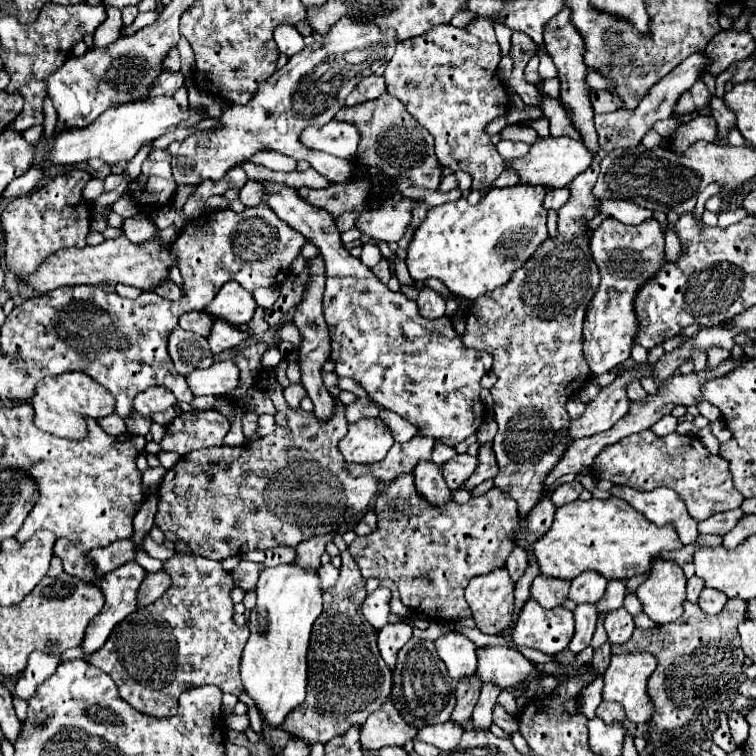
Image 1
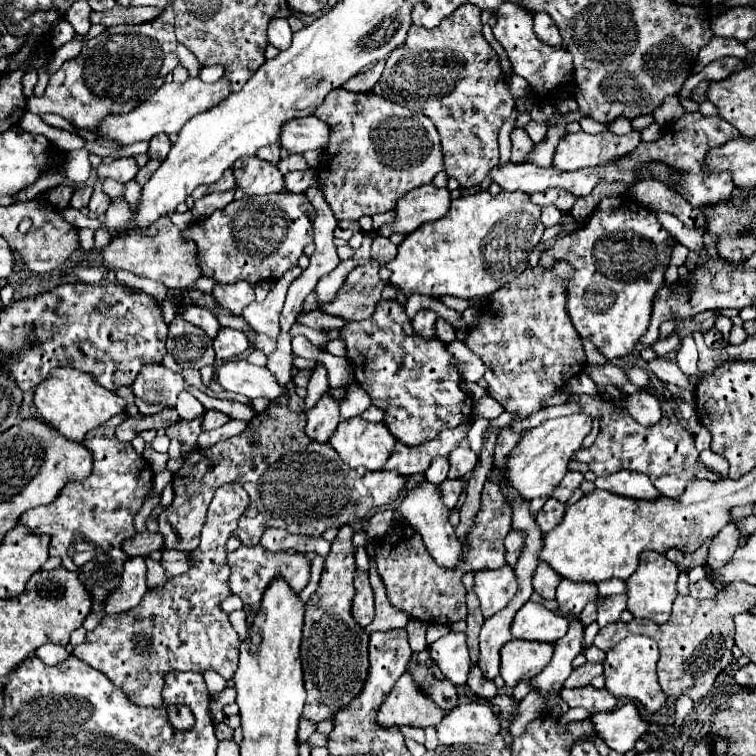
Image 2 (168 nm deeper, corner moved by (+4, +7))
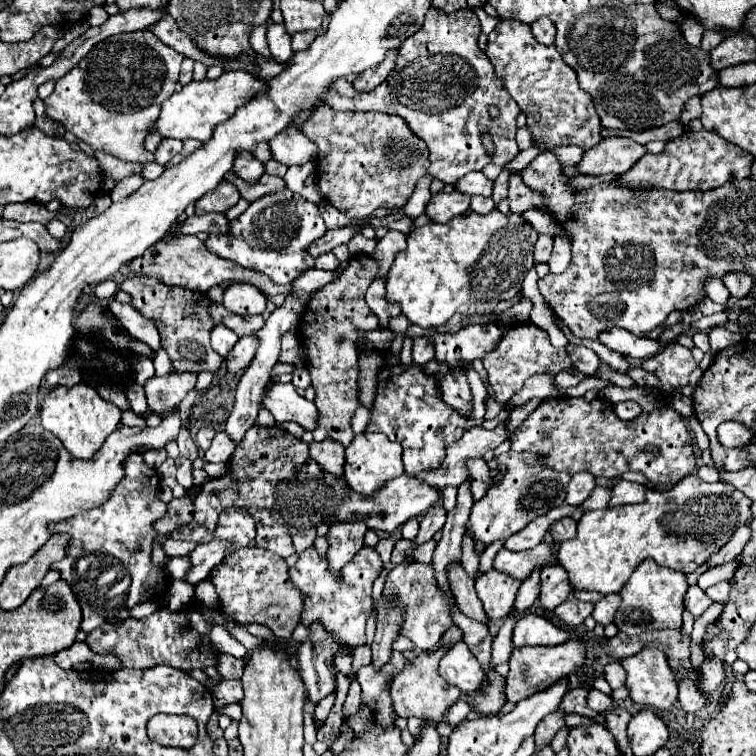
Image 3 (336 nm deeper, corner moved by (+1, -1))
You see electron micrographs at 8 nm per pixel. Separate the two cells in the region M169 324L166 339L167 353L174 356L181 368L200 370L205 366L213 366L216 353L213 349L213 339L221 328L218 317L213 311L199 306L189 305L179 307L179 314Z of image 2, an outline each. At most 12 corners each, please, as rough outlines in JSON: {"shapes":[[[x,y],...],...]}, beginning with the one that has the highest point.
{"shapes":[[[199,306],[179,307],[183,320],[198,326],[210,339],[221,328],[213,311]],[[180,315],[165,345],[181,368],[213,366],[213,339]]]}

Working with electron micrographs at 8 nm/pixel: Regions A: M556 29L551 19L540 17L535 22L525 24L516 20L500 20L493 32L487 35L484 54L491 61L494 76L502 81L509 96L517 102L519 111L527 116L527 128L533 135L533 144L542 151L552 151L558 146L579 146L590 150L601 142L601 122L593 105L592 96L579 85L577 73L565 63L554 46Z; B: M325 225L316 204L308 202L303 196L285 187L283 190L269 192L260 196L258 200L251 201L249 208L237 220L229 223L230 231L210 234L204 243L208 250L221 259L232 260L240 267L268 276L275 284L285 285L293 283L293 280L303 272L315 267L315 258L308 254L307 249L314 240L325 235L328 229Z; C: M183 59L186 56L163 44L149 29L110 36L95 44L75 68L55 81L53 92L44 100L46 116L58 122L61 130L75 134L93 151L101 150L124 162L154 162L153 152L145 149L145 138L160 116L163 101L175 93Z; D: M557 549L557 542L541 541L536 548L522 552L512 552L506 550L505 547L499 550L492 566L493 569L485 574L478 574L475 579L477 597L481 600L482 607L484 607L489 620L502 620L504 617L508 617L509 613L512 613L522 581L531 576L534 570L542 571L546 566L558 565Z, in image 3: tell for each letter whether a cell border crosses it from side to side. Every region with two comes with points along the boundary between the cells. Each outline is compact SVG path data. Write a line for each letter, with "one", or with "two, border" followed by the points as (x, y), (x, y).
A: two, border (530, 25), (530, 31), (538, 41), (544, 44), (553, 44)
B: one
C: one
D: two, border (493, 569), (508, 573), (521, 581)

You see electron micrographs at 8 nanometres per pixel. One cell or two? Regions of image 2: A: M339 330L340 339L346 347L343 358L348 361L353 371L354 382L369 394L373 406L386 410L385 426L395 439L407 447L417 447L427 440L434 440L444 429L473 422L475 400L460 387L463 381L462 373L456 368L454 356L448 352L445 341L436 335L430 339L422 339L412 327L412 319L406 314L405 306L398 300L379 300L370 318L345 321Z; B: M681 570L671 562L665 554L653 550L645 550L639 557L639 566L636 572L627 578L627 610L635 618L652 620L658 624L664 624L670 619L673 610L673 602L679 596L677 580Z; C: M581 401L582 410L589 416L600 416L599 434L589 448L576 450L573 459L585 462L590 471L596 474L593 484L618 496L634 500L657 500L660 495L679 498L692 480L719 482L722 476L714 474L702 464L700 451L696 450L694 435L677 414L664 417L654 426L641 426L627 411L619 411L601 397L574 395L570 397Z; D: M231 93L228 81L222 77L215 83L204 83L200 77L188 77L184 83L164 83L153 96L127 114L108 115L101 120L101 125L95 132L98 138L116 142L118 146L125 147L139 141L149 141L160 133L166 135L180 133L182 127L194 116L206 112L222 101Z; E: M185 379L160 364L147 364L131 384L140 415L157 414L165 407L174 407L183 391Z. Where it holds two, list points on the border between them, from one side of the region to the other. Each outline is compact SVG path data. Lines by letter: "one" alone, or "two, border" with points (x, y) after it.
A: one
B: one
C: two, border (597, 477), (621, 470), (641, 472), (661, 494)
D: one
E: two, border (136, 398), (139, 397), (150, 403), (159, 403), (164, 407)

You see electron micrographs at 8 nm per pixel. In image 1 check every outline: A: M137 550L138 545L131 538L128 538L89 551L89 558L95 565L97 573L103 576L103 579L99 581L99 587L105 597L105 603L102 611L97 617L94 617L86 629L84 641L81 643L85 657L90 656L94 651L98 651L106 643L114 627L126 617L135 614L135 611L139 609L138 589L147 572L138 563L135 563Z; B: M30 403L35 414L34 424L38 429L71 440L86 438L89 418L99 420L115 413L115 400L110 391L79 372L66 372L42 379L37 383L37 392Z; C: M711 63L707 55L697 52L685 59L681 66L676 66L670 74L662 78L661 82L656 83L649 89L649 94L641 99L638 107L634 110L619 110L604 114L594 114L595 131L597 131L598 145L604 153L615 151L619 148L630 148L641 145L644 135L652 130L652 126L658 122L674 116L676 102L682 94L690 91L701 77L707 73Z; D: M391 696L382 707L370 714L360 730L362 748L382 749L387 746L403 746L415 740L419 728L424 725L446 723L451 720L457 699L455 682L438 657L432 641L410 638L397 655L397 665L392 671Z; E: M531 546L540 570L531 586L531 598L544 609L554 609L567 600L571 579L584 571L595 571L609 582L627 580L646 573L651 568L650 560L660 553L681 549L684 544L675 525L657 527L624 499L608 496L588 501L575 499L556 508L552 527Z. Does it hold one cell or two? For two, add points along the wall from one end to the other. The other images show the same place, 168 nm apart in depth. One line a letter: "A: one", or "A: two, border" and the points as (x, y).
A: two, border (134, 562), (125, 562), (103, 576)
B: one
C: one
D: two, border (390, 697), (401, 715), (408, 722), (419, 727)
E: two, border (540, 574), (555, 577), (570, 581)

